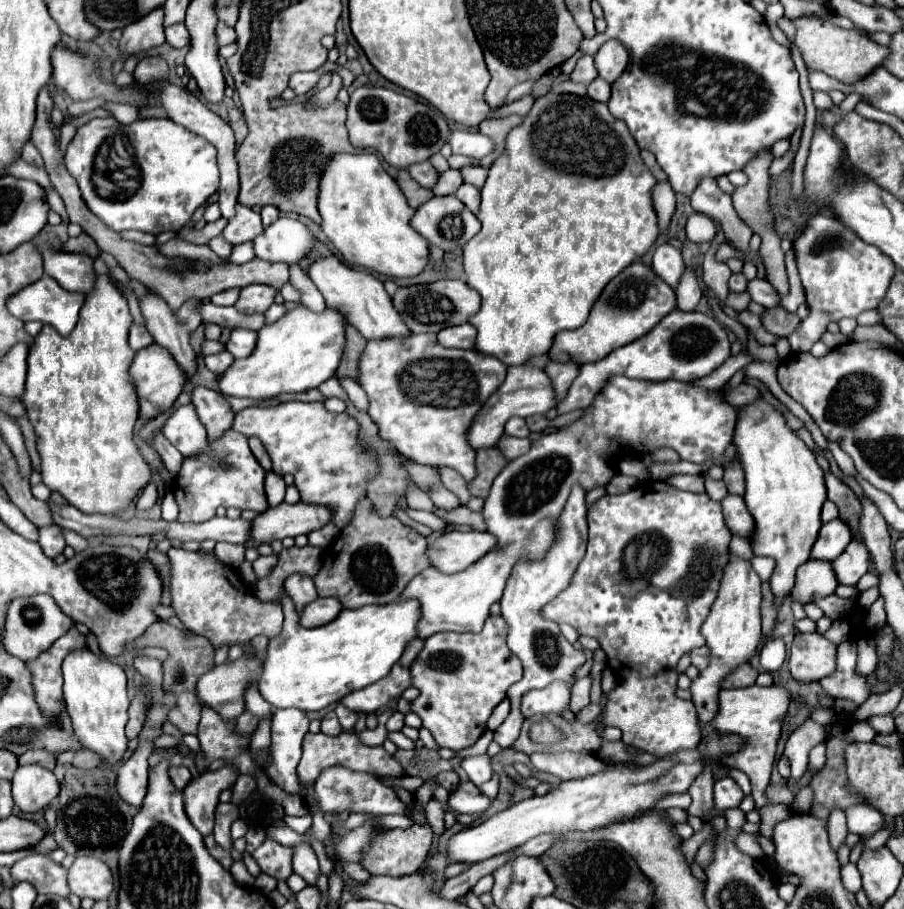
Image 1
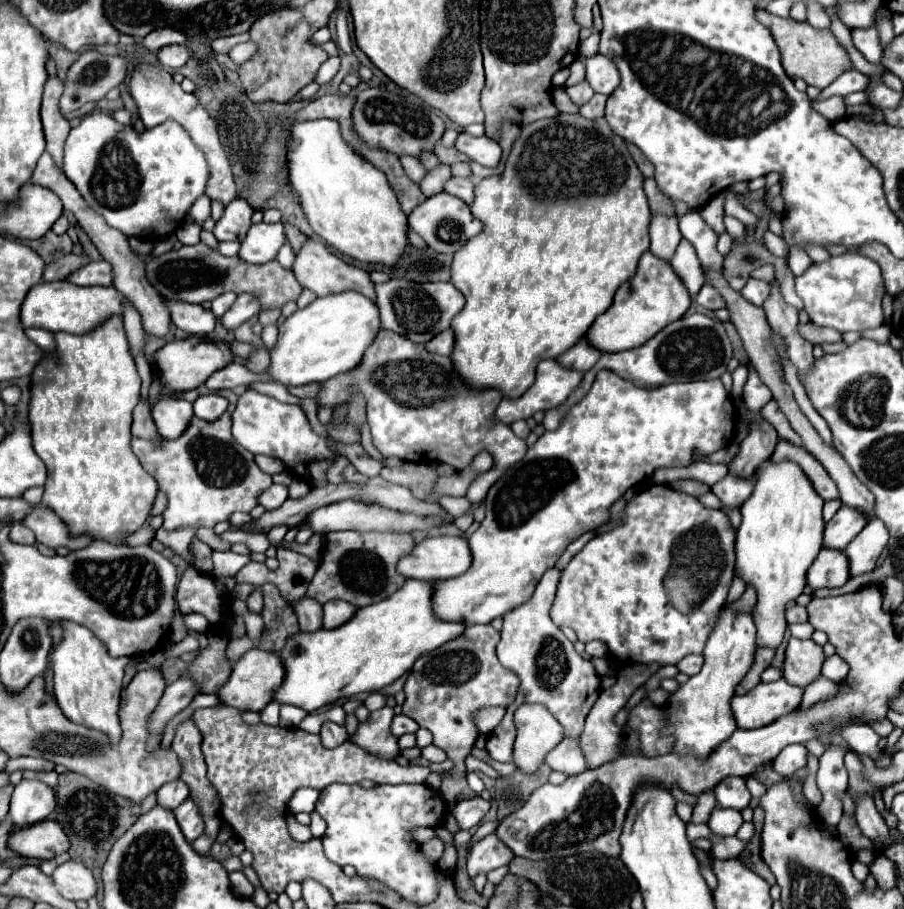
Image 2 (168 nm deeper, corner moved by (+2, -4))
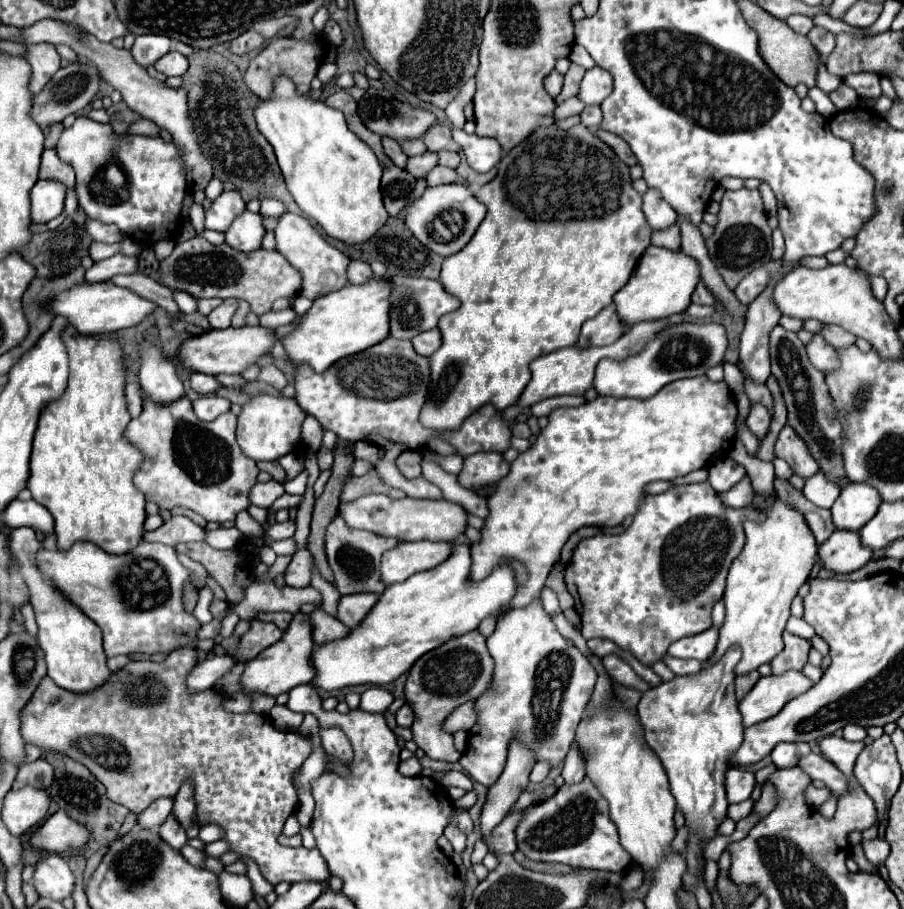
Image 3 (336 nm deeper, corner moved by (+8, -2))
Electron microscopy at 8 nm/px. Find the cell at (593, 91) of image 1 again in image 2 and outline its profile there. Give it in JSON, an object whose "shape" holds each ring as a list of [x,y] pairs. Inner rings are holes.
{"shape":[[[595,94],[585,106],[581,106],[579,114],[585,116],[585,118],[601,118],[603,116],[603,110],[605,110],[605,100],[607,96],[605,94]]]}

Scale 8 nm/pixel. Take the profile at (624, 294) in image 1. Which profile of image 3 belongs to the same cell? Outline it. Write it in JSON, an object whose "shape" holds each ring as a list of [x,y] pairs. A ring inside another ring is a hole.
{"shape":[[[649,246],[643,258],[639,260],[635,274],[615,294],[613,300],[621,320],[627,326],[633,326],[641,320],[657,320],[685,312],[685,308],[691,304],[691,294],[697,284],[699,284],[699,264],[695,264],[691,256],[687,256],[683,250],[673,252],[667,248]]]}

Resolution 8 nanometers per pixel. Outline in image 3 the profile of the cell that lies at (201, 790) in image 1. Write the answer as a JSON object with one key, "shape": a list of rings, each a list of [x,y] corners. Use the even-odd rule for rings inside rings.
{"shape":[[[169,816],[165,824],[161,824],[161,828],[159,828],[159,838],[161,838],[163,842],[167,842],[167,844],[169,844],[171,848],[175,848],[175,850],[181,850],[181,848],[187,844],[187,836],[185,836],[183,828],[179,826],[179,822],[175,822],[173,816]]]}

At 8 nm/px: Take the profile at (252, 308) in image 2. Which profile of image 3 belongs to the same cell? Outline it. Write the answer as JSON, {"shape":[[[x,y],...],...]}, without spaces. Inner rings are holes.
{"shape":[[[235,298],[223,300],[223,304],[219,308],[215,308],[207,316],[211,328],[227,328],[227,326],[231,326],[231,316],[235,314],[235,310],[237,310],[237,300]]]}

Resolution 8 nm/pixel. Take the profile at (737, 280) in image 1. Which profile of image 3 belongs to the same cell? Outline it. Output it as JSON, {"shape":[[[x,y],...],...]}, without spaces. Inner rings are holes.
{"shape":[[[735,190],[725,192],[723,200],[719,202],[717,212],[717,224],[713,228],[713,234],[705,240],[709,248],[709,256],[715,262],[719,274],[723,276],[727,288],[735,288],[753,268],[763,266],[771,260],[771,228],[767,224],[767,214],[763,210],[763,200],[759,190]]]}

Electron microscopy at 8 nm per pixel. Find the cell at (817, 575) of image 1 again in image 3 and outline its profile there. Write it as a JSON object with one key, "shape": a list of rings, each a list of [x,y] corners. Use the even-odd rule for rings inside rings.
{"shape":[[[835,530],[831,538],[819,546],[819,558],[827,570],[853,572],[865,566],[873,558],[873,552],[871,548],[863,548],[859,532]]]}

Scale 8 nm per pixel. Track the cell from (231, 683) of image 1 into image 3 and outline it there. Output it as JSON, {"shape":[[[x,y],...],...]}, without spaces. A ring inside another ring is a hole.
{"shape":[[[295,614],[289,628],[283,632],[283,638],[275,644],[259,652],[245,668],[243,672],[243,688],[245,692],[261,692],[269,696],[279,696],[283,692],[289,692],[291,688],[299,684],[307,684],[315,678],[315,668],[311,668],[311,652],[315,644],[311,642],[311,620],[307,620],[307,614]]]}

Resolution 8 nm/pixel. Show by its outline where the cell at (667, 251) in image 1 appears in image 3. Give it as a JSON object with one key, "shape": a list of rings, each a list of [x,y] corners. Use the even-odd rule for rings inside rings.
{"shape":[[[649,188],[643,194],[643,212],[645,212],[647,222],[653,230],[667,228],[677,220],[675,210],[659,196],[659,192],[655,192],[655,188]]]}

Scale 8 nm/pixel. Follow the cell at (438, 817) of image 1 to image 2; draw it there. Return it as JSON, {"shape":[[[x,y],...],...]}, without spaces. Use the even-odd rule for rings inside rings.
{"shape":[[[433,836],[425,844],[421,844],[421,850],[423,850],[425,856],[429,856],[431,862],[437,862],[443,856],[443,842],[437,836]]]}

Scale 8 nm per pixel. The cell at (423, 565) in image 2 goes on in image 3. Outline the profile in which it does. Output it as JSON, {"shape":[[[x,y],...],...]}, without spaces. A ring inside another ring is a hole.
{"shape":[[[399,542],[387,550],[381,560],[381,580],[391,586],[407,580],[415,572],[431,570],[447,560],[451,544],[447,542]]]}

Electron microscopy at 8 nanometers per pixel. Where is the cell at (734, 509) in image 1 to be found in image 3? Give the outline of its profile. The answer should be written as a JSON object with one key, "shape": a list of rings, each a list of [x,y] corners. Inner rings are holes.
{"shape":[[[721,458],[709,466],[709,482],[719,494],[733,488],[745,474],[745,468],[731,458]]]}

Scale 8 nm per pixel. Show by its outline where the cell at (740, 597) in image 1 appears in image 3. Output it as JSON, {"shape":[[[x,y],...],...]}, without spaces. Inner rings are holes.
{"shape":[[[733,646],[715,666],[693,676],[677,676],[647,690],[637,706],[641,724],[645,726],[645,740],[665,766],[671,794],[689,830],[683,854],[687,862],[683,888],[689,892],[693,892],[699,882],[697,876],[703,872],[705,844],[719,834],[717,828],[727,818],[725,772],[731,766],[731,756],[743,742],[743,718],[739,716],[735,698],[735,666],[739,660],[741,650]]]}

